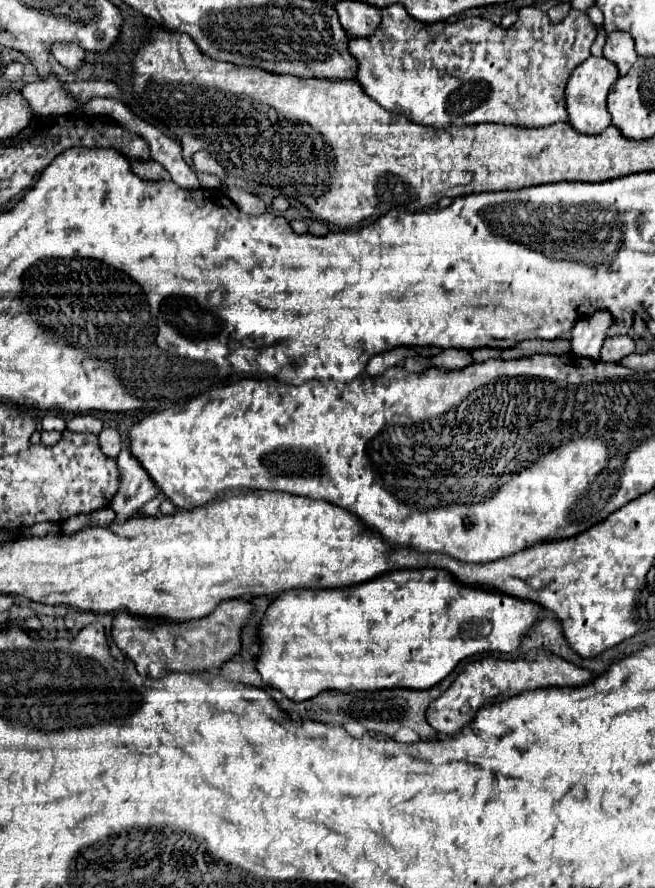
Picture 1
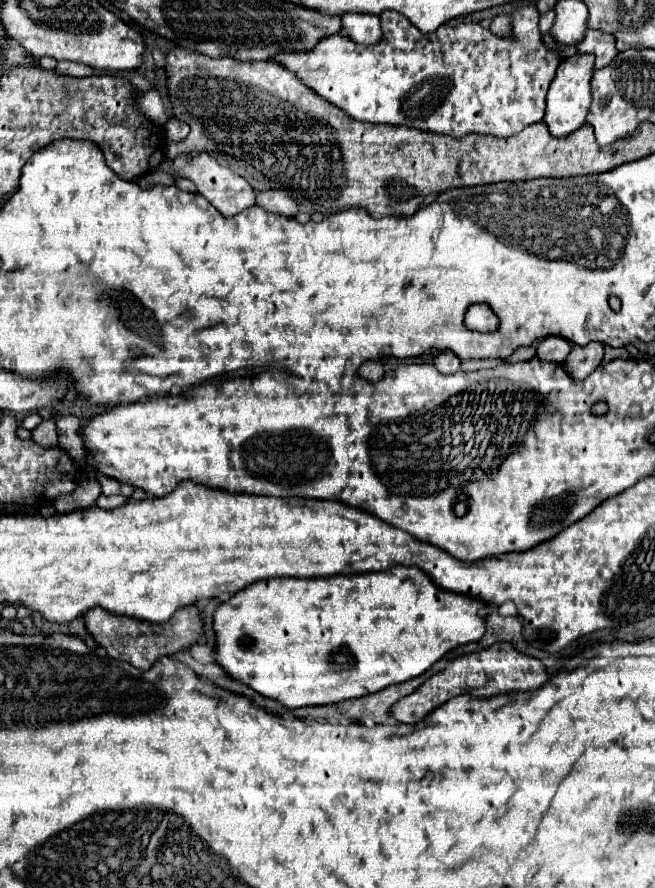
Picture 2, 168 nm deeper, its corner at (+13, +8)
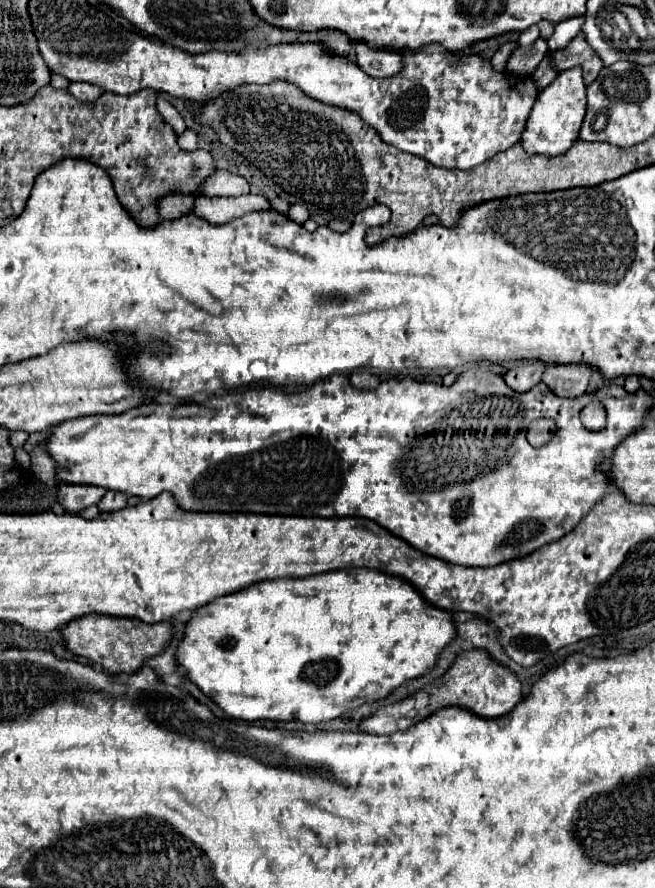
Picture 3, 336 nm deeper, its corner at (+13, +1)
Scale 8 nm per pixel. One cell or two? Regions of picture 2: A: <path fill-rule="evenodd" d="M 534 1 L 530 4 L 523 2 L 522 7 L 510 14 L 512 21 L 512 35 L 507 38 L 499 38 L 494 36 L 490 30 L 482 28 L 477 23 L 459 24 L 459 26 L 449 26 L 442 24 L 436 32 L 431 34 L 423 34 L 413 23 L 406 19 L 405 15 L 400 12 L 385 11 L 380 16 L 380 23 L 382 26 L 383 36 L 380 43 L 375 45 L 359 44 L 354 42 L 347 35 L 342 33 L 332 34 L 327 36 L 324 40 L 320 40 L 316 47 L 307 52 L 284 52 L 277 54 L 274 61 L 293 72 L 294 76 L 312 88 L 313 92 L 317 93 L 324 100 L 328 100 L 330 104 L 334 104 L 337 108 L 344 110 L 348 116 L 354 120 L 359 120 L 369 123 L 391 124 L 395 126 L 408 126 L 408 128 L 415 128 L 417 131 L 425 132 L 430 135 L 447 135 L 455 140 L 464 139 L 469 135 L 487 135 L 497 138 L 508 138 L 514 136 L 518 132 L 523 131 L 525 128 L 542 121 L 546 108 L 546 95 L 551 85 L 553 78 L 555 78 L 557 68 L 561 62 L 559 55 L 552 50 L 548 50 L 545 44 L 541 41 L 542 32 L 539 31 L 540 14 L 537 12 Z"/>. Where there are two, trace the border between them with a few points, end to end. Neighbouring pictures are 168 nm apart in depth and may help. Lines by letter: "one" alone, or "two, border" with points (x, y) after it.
A: one

